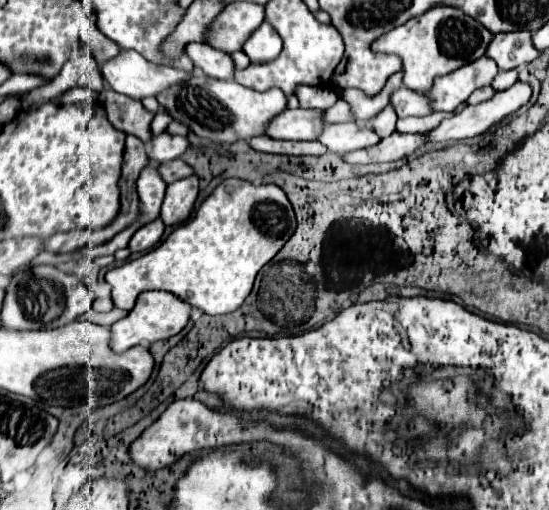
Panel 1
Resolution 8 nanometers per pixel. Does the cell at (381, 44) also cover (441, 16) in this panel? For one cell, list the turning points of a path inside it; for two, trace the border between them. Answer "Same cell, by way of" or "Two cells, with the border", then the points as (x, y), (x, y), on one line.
Same cell, by way of (428, 38), (436, 17)

